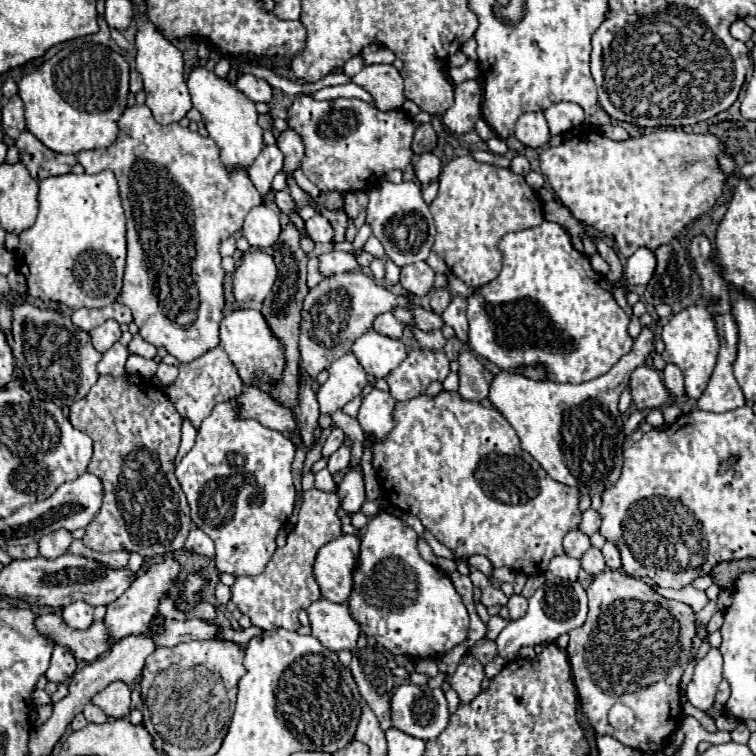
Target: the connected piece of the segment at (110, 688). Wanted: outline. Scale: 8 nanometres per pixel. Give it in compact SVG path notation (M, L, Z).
M112 682L92 698L92 704L100 706L106 716L124 718L130 712L130 688L124 682Z

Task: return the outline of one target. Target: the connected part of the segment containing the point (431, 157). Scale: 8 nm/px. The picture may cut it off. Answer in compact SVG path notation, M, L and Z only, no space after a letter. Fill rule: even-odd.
M432 152L420 154L418 160L414 162L414 172L416 172L416 178L420 180L422 186L428 186L430 182L438 180L440 170L442 170L442 162L440 162L440 158L438 158L436 154L432 154Z

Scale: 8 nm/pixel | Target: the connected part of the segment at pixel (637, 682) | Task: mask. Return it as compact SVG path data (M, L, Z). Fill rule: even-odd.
M606 568L592 580L592 584L586 588L586 594L590 606L588 620L582 628L576 628L568 634L570 642L566 648L580 706L598 734L610 734L624 746L636 748L644 754L656 754L666 746L666 742L678 730L682 720L680 678L690 656L692 638L696 636L694 612L688 604L666 600L664 596L654 592L646 582L610 568ZM616 702L622 702L634 710L636 714L634 728L618 732L608 724L608 710Z

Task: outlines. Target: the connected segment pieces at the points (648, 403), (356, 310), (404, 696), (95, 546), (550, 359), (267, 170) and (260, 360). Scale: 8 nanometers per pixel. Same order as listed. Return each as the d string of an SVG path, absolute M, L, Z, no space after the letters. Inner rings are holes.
M638 366L630 376L630 392L638 410L660 408L670 400L670 392L662 384L656 370L648 366Z
M350 272L350 274L338 274L332 278L324 278L304 298L302 322L300 322L300 356L302 356L300 368L308 372L308 376L314 380L320 370L328 368L334 360L350 352L354 340L372 326L378 314L388 312L394 306L406 306L416 316L416 326L422 332L438 330L444 326L442 316L434 314L432 310L414 306L408 300L408 296L392 294L388 288L380 286L374 278L362 272Z
M412 682L400 684L390 700L392 708L392 726L414 736L420 740L432 740L438 738L440 732L446 728L450 712L448 712L448 702L444 698L444 692L440 688L430 688L430 686L418 686Z
M134 374L100 376L88 396L70 406L70 422L74 428L86 432L94 440L94 456L88 464L88 472L98 476L104 486L102 508L86 526L86 536L82 538L84 546L96 552L138 552L144 558L158 554L164 556L184 548L192 520L186 496L174 476L174 458L180 446L182 416L178 416L174 404L166 400L164 390L152 384L152 380Z
M544 220L538 228L506 234L500 240L500 250L504 254L500 276L468 298L468 344L478 356L490 360L500 370L544 364L548 368L548 380L580 384L606 374L632 350L634 340L628 334L630 318L616 304L606 278L594 272L584 254L574 250L564 228Z
M264 146L258 158L248 168L248 176L262 196L270 192L272 178L282 170L282 160L284 154L278 150L278 146Z
M234 310L220 322L220 344L224 346L228 358L238 368L244 384L258 384L264 388L270 380L278 380L284 368L284 356L278 340L270 336L270 328L258 310Z

